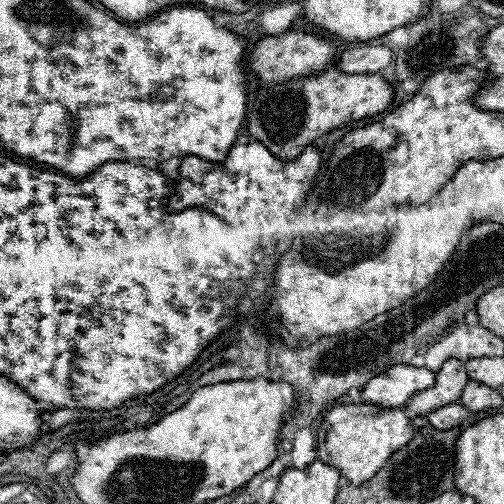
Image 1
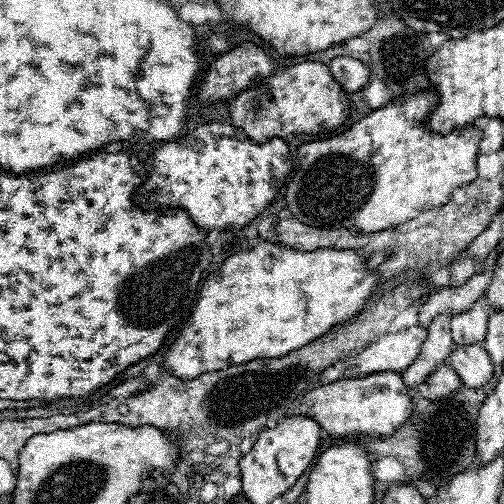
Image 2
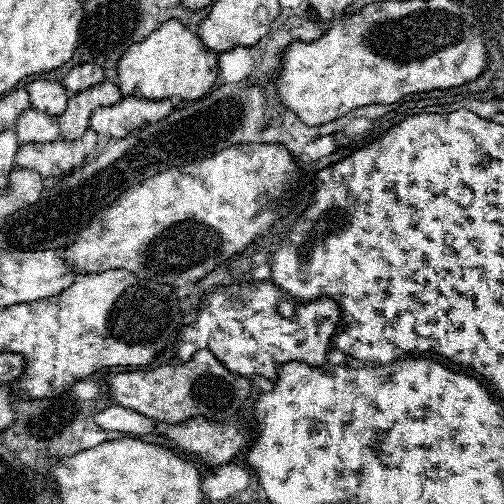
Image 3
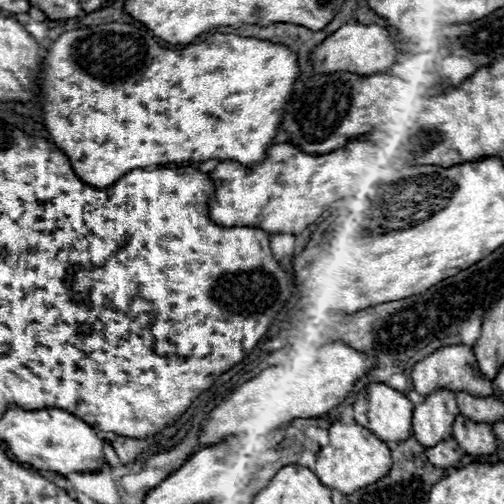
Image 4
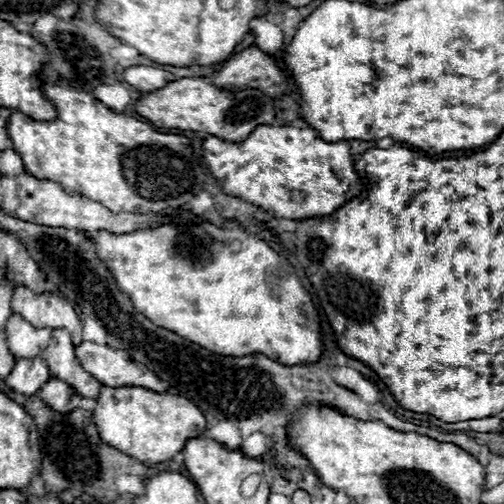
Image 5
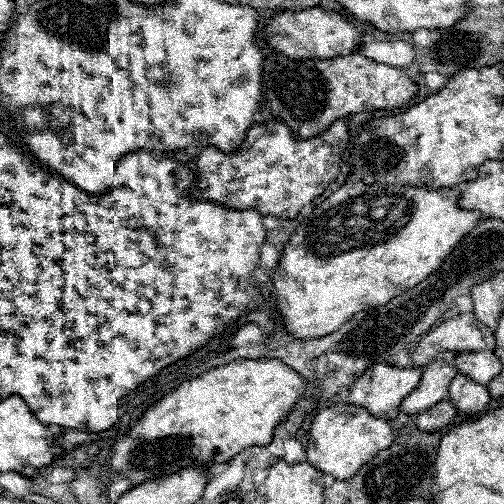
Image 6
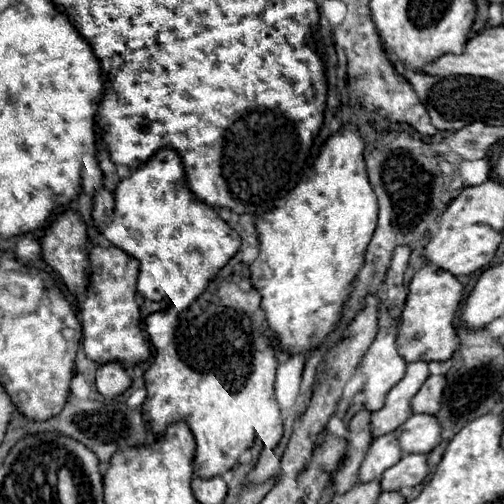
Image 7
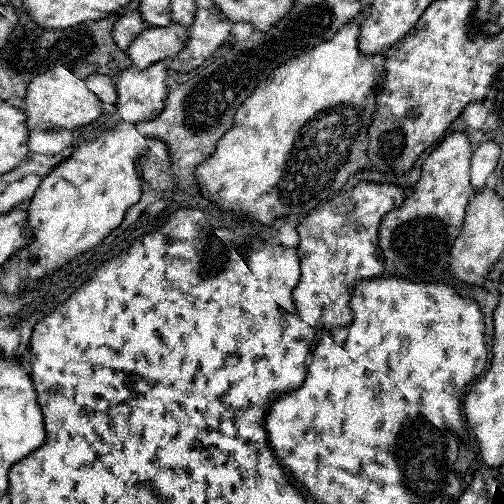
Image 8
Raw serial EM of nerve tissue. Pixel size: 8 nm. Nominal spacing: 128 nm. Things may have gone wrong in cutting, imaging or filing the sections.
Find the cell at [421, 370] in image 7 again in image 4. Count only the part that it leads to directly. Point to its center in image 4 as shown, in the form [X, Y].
[435, 421]

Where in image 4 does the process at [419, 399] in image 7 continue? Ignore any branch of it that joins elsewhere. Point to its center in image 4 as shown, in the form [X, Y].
[447, 455]

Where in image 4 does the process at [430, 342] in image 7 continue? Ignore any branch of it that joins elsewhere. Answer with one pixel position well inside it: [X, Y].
[357, 456]

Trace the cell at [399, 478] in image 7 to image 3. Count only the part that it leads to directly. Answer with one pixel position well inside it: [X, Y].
[4, 112]

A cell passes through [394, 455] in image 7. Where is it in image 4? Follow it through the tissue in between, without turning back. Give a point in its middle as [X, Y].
[487, 411]

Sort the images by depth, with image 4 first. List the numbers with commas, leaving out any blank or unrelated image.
4, 8, 6, 1, 3, 5, 2, 7

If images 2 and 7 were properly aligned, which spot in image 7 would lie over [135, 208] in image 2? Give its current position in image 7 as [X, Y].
[175, 156]

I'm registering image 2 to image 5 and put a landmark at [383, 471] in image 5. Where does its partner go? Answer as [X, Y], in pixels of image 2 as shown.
[129, 462]

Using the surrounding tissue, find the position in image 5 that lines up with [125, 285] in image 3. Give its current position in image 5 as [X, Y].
[130, 196]

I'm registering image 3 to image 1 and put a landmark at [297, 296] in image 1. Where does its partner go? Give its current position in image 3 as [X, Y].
[223, 200]

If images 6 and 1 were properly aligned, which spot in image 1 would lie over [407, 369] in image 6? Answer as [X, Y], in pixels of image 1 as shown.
[418, 383]

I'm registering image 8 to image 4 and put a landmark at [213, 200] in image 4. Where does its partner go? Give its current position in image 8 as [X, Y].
[316, 300]

